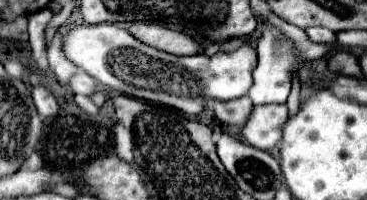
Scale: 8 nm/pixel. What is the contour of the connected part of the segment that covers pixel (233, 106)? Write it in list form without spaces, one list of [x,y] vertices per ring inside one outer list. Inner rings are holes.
[[[239,97],[239,99],[233,99],[233,101],[215,101],[215,117],[221,121],[221,123],[227,123],[227,125],[243,125],[249,117],[253,109],[253,103],[249,101],[249,97]]]

